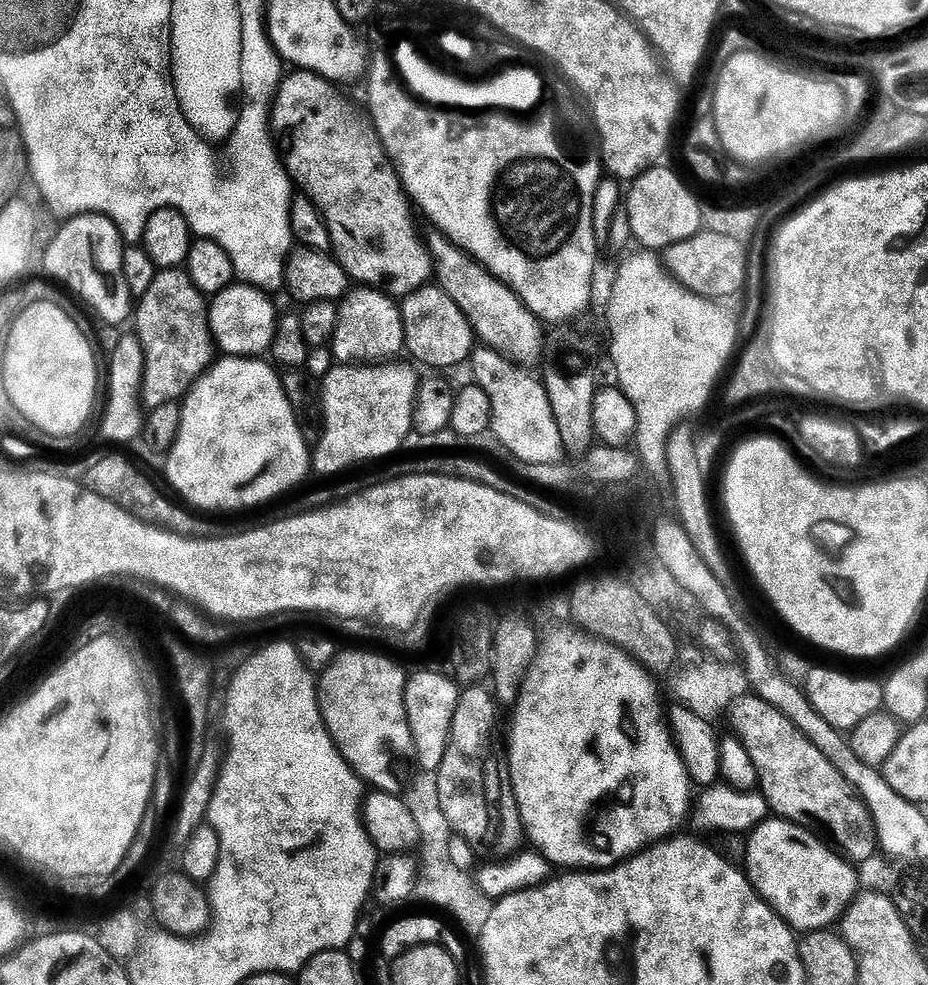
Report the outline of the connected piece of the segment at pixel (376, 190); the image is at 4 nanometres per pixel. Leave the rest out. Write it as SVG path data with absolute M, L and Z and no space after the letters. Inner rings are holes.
M301 70L293 71L292 74L285 75L276 90L270 105L270 128L277 137L288 136L288 153L285 151L282 156L284 167L293 185L320 212L329 230L331 255L335 256L348 277L357 285L375 288L393 298L403 298L425 287L434 276L432 258L421 236L419 238L416 234L416 226L408 210L409 197L384 145L379 139L359 132L348 121L339 94L324 77Z

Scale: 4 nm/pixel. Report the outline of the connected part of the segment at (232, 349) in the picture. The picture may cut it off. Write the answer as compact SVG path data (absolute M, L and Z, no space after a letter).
M233 282L229 288L211 297L208 324L212 328L215 347L232 358L263 357L271 349L276 333L278 311L272 300L271 295L243 282Z

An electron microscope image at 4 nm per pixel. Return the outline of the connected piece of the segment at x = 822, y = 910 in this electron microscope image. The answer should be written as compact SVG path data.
M769 818L752 829L746 840L746 875L752 887L800 934L831 929L858 895L857 869L816 836L807 827Z

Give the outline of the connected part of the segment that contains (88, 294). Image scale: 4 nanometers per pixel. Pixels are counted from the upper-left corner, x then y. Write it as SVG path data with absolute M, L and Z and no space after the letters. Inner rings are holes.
M85 214L65 219L61 224L64 225L57 230L56 237L44 252L47 275L69 293L77 292L106 323L124 324L127 320L129 323L134 312L134 297L126 286L126 278L122 278L126 245L114 222L107 216Z

